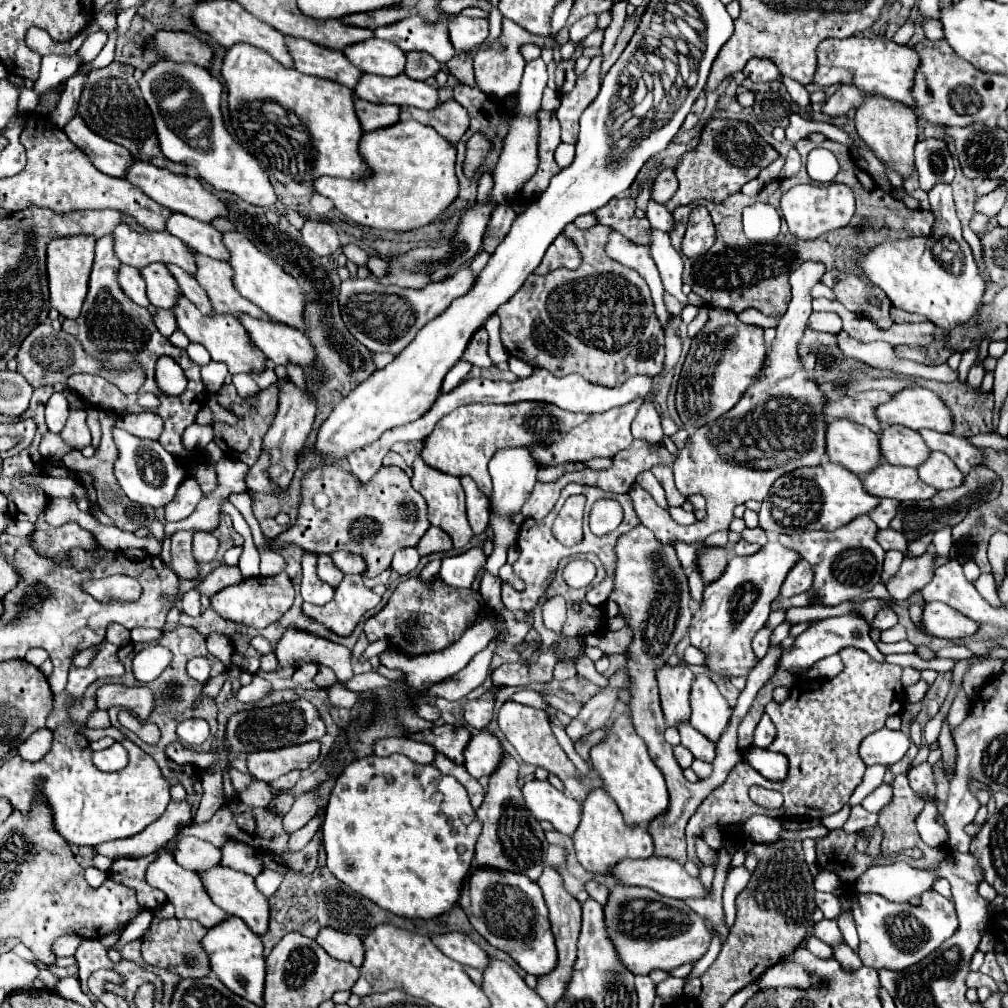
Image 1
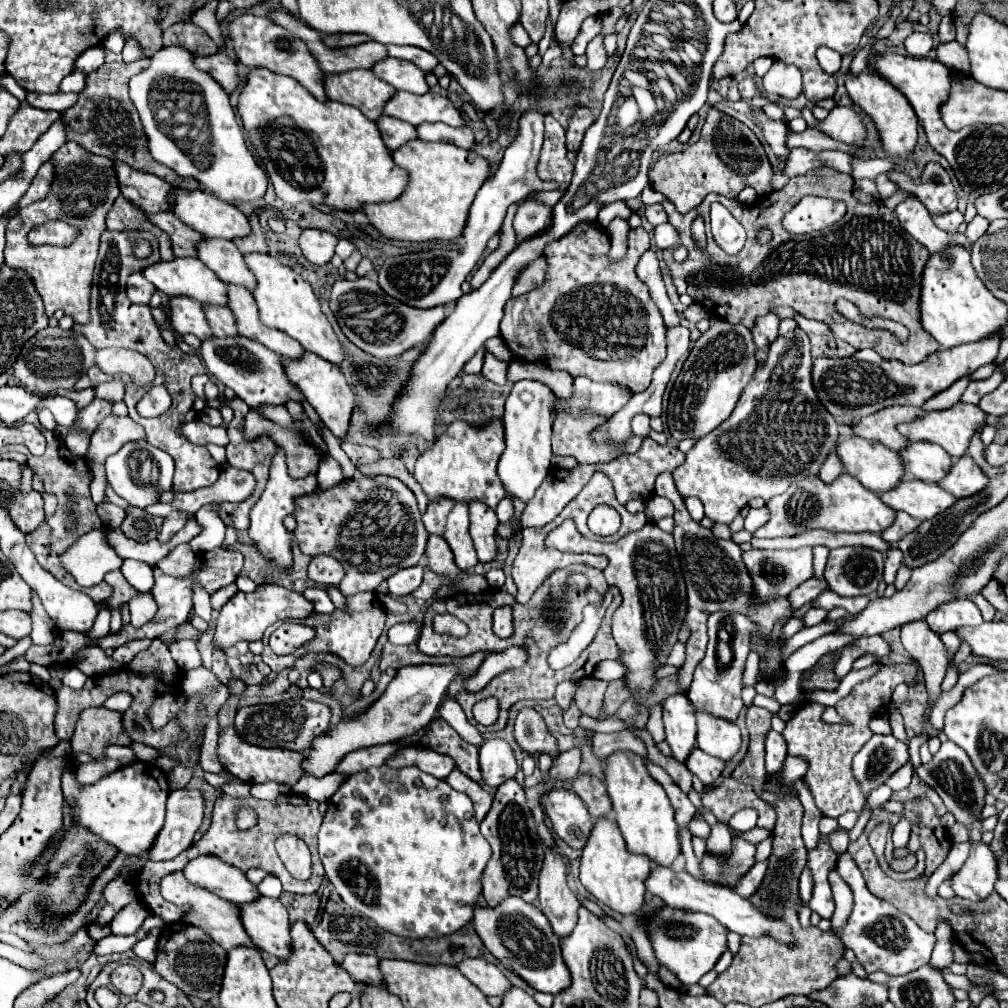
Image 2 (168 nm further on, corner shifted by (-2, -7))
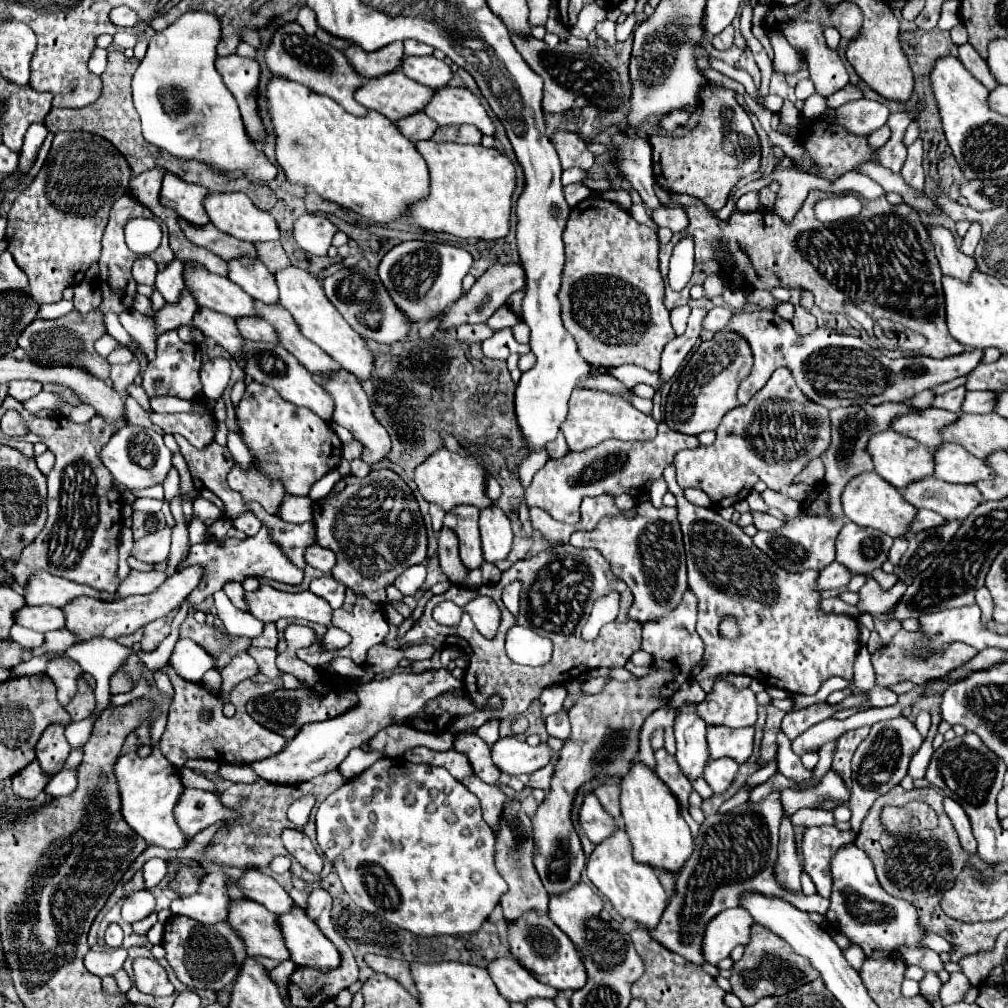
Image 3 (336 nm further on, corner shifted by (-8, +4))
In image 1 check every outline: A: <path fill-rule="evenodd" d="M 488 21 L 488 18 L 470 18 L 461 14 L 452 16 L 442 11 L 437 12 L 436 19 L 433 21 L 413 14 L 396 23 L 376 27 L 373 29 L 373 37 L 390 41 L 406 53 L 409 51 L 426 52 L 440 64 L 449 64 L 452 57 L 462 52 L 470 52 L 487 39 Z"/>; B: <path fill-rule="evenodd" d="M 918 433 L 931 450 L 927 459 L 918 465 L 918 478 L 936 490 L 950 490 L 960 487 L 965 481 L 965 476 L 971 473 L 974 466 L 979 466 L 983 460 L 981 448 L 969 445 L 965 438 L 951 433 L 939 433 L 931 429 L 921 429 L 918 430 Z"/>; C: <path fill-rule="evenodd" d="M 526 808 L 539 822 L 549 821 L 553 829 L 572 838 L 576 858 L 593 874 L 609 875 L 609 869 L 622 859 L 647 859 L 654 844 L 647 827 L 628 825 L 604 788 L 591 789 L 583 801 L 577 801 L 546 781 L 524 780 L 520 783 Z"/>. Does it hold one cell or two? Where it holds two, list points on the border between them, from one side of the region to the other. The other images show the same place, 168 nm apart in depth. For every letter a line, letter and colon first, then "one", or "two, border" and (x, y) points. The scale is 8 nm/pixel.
A: two, border (454, 15), (448, 24), (449, 39), (457, 49), (463, 51)
B: two, border (931, 450), (943, 452), (964, 476)
C: two, border (581, 801), (580, 820), (570, 835)

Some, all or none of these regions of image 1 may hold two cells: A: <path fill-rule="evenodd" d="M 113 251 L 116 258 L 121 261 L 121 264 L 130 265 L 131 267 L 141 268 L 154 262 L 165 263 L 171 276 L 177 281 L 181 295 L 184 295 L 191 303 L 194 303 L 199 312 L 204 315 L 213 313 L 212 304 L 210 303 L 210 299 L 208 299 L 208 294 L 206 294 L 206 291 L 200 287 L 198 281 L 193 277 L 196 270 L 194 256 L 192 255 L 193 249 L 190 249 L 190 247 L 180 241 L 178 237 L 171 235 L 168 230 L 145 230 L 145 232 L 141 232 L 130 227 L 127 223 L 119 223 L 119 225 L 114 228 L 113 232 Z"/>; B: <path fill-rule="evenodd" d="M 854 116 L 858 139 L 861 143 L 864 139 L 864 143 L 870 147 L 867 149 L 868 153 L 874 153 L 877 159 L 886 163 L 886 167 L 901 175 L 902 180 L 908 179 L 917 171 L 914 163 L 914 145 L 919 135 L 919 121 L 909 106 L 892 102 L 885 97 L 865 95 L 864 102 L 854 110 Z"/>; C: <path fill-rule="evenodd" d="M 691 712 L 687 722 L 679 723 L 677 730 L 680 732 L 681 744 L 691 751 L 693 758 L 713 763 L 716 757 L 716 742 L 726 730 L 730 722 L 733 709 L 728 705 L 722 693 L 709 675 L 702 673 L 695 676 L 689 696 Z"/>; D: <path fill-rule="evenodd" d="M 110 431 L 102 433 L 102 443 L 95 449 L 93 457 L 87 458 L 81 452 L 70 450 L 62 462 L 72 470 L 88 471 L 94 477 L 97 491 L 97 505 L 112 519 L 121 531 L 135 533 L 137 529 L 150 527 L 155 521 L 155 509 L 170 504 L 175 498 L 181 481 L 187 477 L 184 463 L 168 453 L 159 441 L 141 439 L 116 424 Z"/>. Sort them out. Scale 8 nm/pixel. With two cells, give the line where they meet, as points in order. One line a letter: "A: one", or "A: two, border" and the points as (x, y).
A: two, border (166, 264), (177, 264), (192, 274)
B: one
C: two, border (686, 722), (689, 722), (714, 743)
D: two, border (113, 440), (117, 449), (113, 472), (121, 489), (131, 500), (154, 510)

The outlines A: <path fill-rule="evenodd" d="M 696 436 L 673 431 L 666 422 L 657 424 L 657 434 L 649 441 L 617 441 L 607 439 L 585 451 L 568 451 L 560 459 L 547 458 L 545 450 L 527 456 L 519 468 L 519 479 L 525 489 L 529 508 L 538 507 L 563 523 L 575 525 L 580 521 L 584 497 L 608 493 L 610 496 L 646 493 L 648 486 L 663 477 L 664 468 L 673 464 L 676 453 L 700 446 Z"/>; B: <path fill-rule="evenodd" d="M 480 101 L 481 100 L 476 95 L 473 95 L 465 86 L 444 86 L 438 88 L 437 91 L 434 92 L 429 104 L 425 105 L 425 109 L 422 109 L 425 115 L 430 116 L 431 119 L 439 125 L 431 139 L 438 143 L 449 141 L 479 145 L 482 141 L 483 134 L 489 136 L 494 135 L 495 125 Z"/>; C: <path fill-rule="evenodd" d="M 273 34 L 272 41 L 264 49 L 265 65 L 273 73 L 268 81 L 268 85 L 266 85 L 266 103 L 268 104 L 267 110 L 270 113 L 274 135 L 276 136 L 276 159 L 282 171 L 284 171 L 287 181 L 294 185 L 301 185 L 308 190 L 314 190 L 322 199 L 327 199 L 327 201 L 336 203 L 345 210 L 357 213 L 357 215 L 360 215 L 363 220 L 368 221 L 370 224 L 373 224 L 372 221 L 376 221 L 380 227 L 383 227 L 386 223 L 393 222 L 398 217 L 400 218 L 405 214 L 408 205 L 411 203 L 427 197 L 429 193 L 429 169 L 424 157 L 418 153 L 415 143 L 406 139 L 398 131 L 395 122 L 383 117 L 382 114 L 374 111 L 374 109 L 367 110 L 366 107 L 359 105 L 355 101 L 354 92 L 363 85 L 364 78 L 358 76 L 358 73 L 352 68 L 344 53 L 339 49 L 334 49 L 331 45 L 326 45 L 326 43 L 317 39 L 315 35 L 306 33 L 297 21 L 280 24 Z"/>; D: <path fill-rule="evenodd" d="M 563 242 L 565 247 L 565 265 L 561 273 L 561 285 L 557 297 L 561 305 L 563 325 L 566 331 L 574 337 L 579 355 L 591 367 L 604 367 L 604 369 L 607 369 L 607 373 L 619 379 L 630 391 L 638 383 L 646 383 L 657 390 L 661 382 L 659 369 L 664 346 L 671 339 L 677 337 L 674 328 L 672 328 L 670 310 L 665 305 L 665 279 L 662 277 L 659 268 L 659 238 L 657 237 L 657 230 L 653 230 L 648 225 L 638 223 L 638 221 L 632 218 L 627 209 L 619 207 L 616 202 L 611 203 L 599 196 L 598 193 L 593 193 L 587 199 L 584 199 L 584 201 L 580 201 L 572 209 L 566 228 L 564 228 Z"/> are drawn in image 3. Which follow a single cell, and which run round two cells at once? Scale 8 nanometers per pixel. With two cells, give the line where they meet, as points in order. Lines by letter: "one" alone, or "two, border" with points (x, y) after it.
A: two, border (547, 458), (531, 478), (527, 489)
B: two, border (439, 126), (467, 123), (473, 124), (483, 133)
C: two, border (273, 75), (298, 80), (315, 92), (330, 96), (348, 112), (357, 116), (367, 110)
D: two, border (607, 370), (610, 367), (635, 364), (648, 371), (658, 372)

